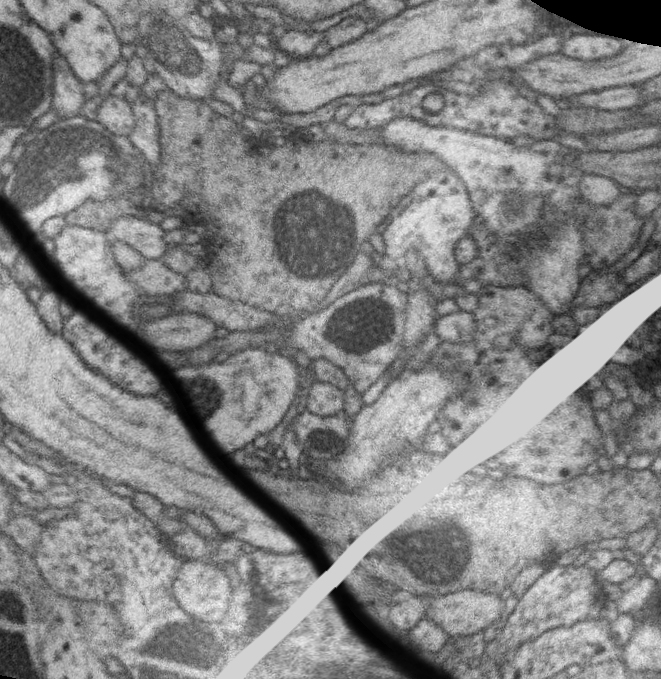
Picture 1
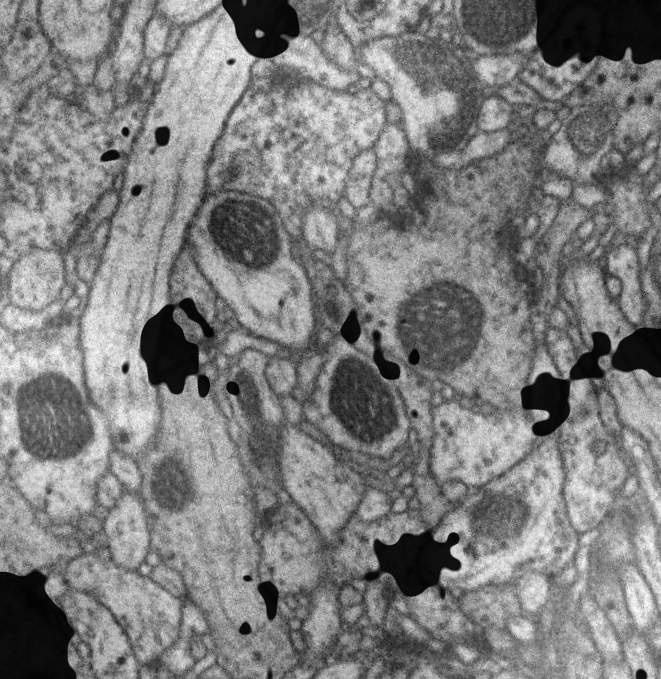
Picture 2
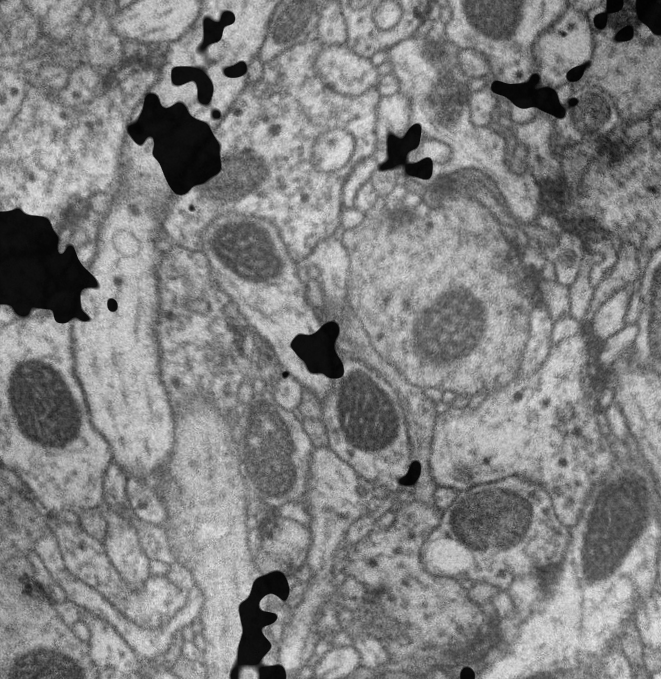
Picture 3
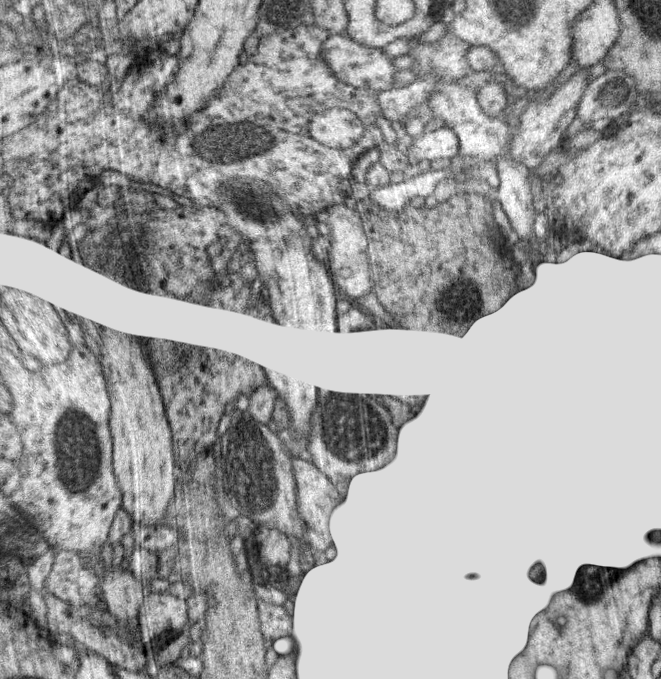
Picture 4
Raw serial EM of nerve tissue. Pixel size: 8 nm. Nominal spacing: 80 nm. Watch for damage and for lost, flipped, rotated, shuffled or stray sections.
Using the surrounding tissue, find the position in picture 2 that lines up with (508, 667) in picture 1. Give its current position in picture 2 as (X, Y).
(80, 581)

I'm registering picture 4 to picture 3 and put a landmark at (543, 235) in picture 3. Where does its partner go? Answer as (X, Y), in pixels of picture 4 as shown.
(531, 226)

